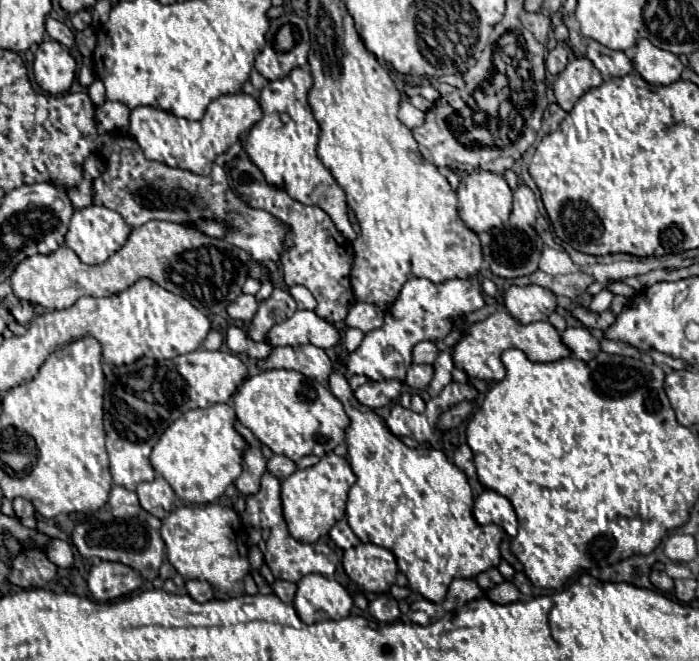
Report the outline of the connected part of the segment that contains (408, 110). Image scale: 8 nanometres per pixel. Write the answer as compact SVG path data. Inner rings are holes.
M403 99L401 101L401 111L399 111L399 119L409 127L409 129L415 129L415 127L419 127L421 123L423 123L423 119L425 119L425 113L423 111L419 111L417 107L413 107L407 99Z

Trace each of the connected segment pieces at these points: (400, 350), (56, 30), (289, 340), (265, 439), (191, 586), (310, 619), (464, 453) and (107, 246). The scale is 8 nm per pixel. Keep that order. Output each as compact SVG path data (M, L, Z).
M417 277L409 279L403 285L397 301L387 309L383 327L367 333L361 347L347 355L345 359L347 379L351 379L353 375L367 375L373 381L383 381L383 379L403 381L413 359L413 347L417 343L443 341L455 317L477 311L483 305L485 301L481 289L467 279L451 279L439 285L431 283L429 279L417 279Z
M47 17L45 27L47 27L47 35L49 35L51 39L59 41L59 43L65 45L69 51L77 51L77 45L75 45L75 33L73 33L65 23Z
M295 311L295 315L283 323L277 323L267 333L267 343L273 347L297 347L311 343L321 349L329 349L339 341L337 329L315 315L315 311Z
M269 369L247 377L237 395L233 395L233 403L237 419L249 427L263 445L293 461L299 461L305 455L323 457L325 453L331 453L343 443L345 427L349 423L343 405L331 395L325 383L287 369Z
M187 581L187 583L185 583L185 589L187 589L187 593L189 593L195 601L199 601L199 603L205 603L207 599L213 599L213 589L211 589L211 585L205 583L205 581Z
M311 573L297 583L293 607L301 621L311 625L327 619L345 619L353 609L353 597L341 583Z
M461 445L461 447L457 449L457 453L453 455L453 461L455 461L457 467L461 467L461 469L465 471L465 475L467 475L467 479L469 479L469 485L471 485L473 493L475 493L475 495L481 495L483 485L477 481L477 473L475 473L475 465L473 465L473 453L471 453L471 449L469 449L467 445Z
M89 205L85 209L75 211L75 215L71 217L71 225L65 235L65 245L71 247L83 263L99 265L99 263L105 263L115 251L119 251L119 247L123 247L129 233L131 233L131 227L123 221L119 213L103 205Z

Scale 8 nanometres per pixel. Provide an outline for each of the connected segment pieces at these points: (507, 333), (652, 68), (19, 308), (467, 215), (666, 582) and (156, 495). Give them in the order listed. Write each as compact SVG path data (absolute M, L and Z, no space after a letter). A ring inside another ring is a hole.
M497 311L491 317L487 317L485 321L473 323L469 327L463 329L465 335L461 335L461 339L455 345L455 367L465 371L469 377L475 379L485 379L485 381L499 381L503 379L505 371L503 371L503 363L501 363L501 353L505 349L521 349L527 359L535 361L535 363L553 363L559 359L565 359L571 355L569 347L561 341L559 331L547 323L529 323L529 325L521 325L513 315L509 315L507 311Z
M639 39L635 45L633 55L635 71L649 83L649 85L669 85L679 79L683 65L677 55L655 47L647 39Z
M21 301L11 310L11 314L19 324L25 325L34 317L34 309L29 303Z
M489 171L469 173L461 179L461 183L457 187L457 197L459 197L459 205L457 205L459 217L475 233L483 233L483 231L489 231L493 227L499 227L499 223L505 223L509 219L511 189L501 175L495 175Z
M661 571L661 573L653 573L653 575L651 575L651 583L653 583L659 591L663 591L663 593L671 593L671 591L675 589L673 579L671 579L665 571Z
M157 475L151 483L139 483L137 497L141 507L157 519L165 519L175 505L175 491L161 475Z

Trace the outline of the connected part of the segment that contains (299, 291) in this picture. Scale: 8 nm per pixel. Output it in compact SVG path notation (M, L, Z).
M293 285L293 287L287 287L287 291L293 295L293 299L297 301L297 307L299 309L313 309L317 303L313 299L313 295L303 287L303 285Z

